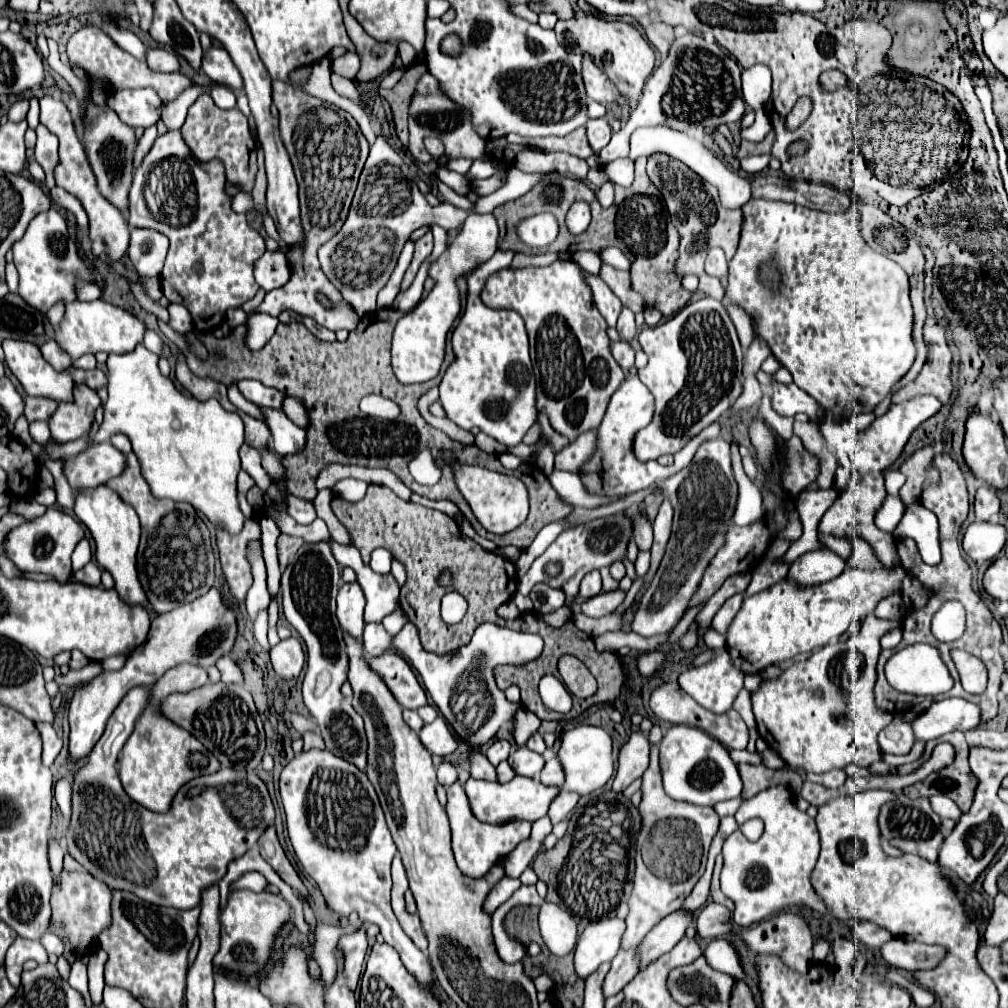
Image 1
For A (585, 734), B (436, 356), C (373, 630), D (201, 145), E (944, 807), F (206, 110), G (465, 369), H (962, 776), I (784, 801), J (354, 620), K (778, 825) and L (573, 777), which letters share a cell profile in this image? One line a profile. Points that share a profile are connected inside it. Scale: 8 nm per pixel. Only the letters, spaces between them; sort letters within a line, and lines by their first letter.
A L
B
C
D F
E
G
H
I K
J

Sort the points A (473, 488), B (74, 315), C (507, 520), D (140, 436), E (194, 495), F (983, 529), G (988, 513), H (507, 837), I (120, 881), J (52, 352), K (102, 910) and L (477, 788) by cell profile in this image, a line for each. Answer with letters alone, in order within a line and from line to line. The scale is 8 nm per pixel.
A C
B
D E
F
G
H
I
J
K
L

